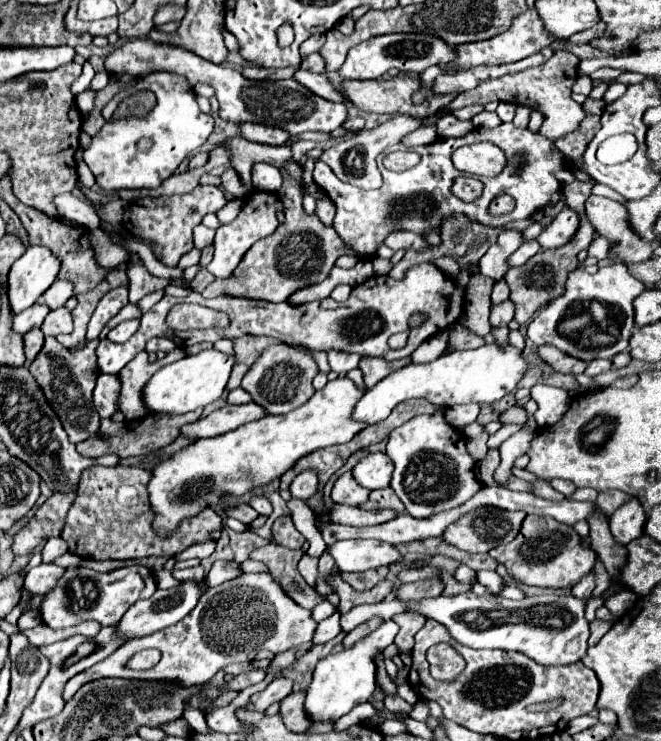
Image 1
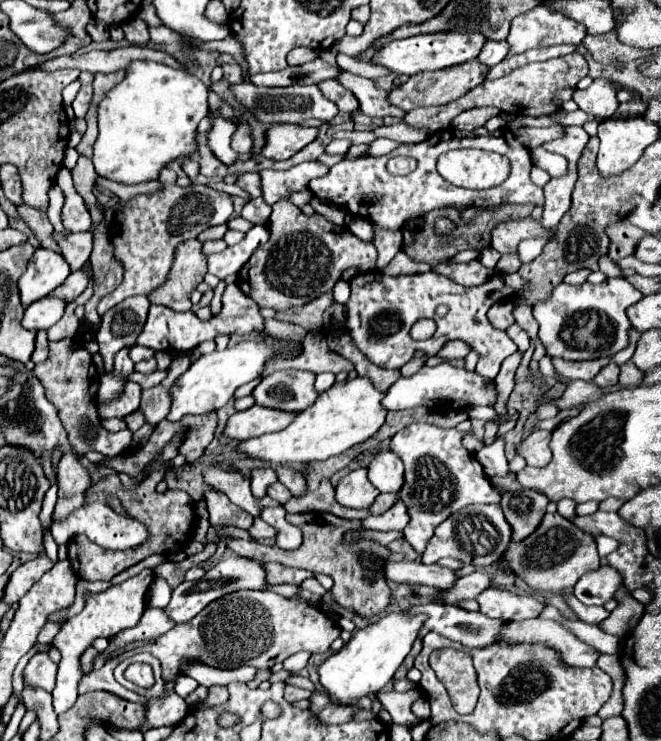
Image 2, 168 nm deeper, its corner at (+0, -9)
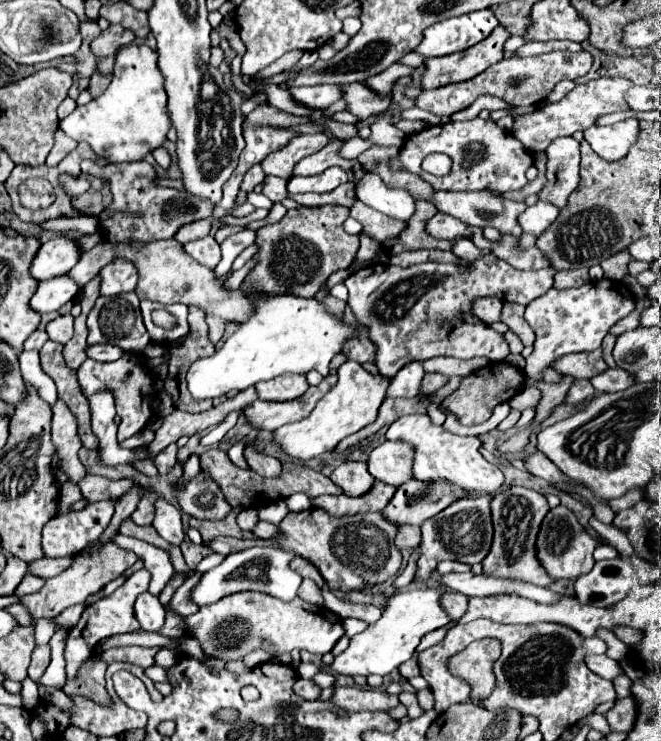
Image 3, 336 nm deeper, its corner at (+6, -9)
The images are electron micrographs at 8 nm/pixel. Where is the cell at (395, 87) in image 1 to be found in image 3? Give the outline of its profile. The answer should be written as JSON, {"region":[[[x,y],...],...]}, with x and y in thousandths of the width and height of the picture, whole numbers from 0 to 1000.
{"region":[[[755,34],[737,53],[722,58],[719,63],[661,80],[646,80],[646,93],[640,99],[640,120],[658,120],[679,112],[707,109],[731,99],[737,90],[761,80],[761,61],[770,50],[770,42]]]}

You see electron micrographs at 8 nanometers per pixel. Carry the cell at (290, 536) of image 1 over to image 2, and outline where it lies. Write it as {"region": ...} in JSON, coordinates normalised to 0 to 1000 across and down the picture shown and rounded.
{"region":[[[458,692],[458,695],[440,695],[440,709],[449,709],[458,717],[458,735],[452,741],[434,744],[422,738],[407,738],[395,733],[380,733],[368,727],[346,730],[346,738],[362,752],[374,754],[392,754],[392,757],[422,757],[437,765],[464,768],[477,773],[501,776],[507,789],[501,795],[501,806],[513,819],[522,819],[552,835],[561,835],[564,830],[579,827],[592,814],[592,795],[579,779],[579,760],[589,752],[585,738],[570,735],[564,730],[540,730],[540,733],[522,733],[519,719],[525,714],[543,714],[543,703],[522,703],[501,692]]]}

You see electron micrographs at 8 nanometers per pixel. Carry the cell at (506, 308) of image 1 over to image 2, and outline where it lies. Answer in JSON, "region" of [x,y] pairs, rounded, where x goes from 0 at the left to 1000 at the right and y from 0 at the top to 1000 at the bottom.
{"region":[[[755,406],[749,409],[743,417],[740,417],[740,433],[749,444],[758,444],[764,447],[770,439],[779,436],[776,430],[776,409],[773,406]]]}

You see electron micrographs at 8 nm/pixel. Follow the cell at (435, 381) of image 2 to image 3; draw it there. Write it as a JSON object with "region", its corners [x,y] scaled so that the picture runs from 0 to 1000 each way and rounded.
{"region":[[[622,487],[610,498],[601,501],[601,506],[592,511],[592,520],[585,525],[585,536],[631,536],[637,525],[637,511],[640,511],[640,490],[637,487]]]}

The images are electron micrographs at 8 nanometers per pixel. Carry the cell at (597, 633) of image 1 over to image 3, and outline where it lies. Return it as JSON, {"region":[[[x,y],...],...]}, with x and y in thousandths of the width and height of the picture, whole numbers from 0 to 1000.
{"region":[[[936,911],[930,919],[927,919],[927,924],[930,924],[930,933],[933,933],[933,938],[936,938],[936,943],[943,943],[943,941],[949,941],[952,938],[952,927],[955,927],[955,916],[949,914],[949,911]]]}

